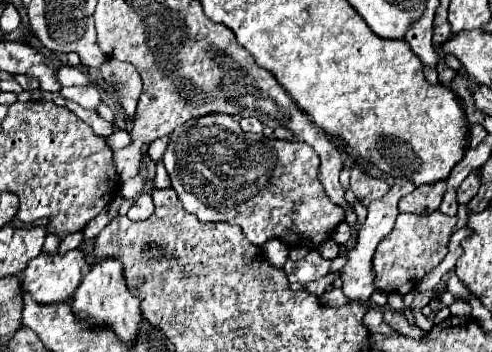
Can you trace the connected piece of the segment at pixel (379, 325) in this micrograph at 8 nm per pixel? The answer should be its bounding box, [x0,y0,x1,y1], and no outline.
[365,309,395,335]

